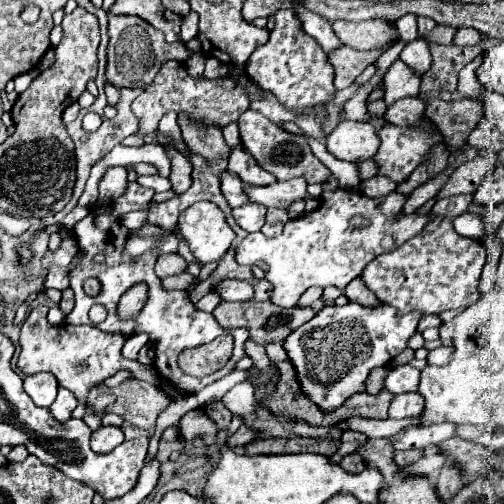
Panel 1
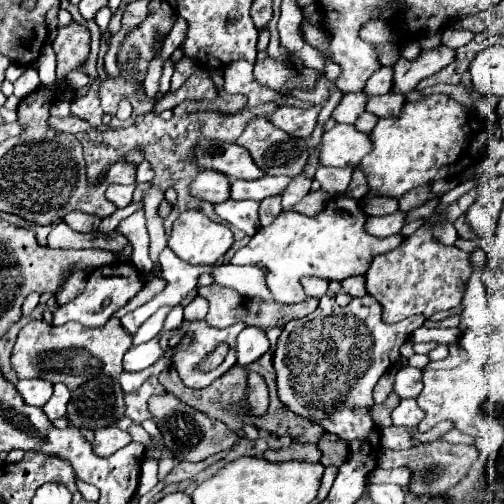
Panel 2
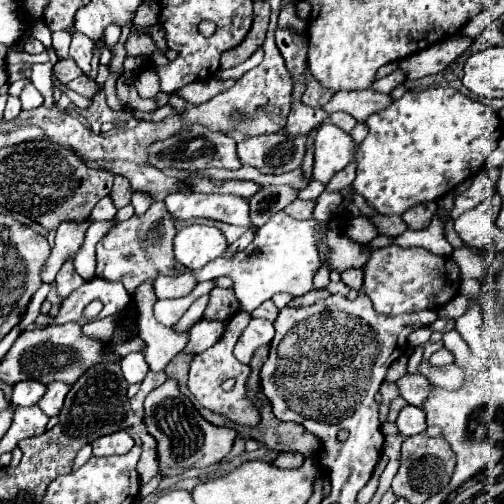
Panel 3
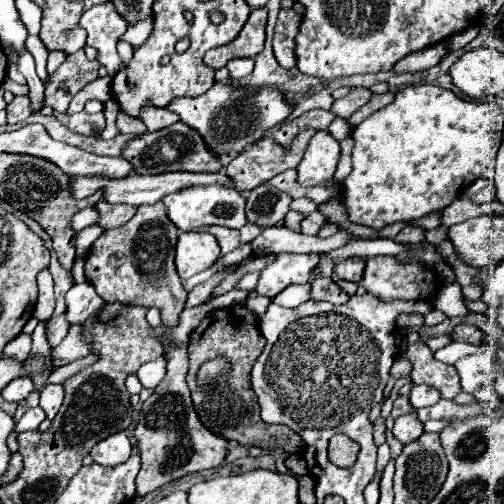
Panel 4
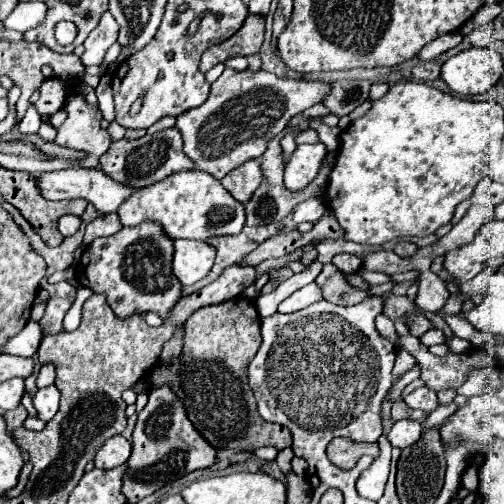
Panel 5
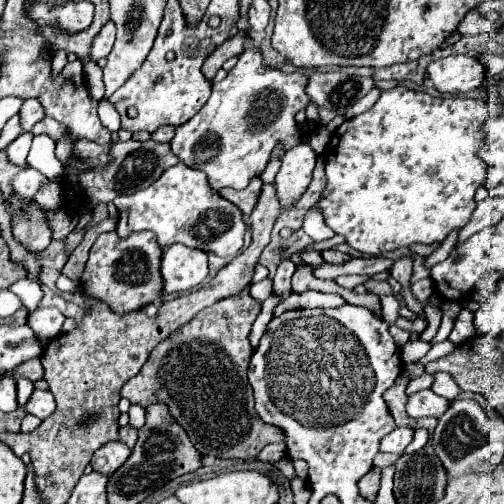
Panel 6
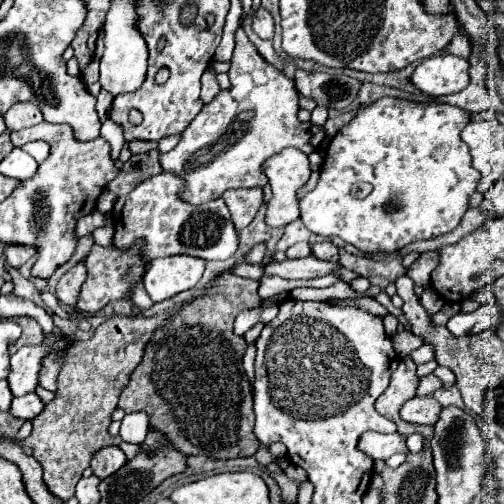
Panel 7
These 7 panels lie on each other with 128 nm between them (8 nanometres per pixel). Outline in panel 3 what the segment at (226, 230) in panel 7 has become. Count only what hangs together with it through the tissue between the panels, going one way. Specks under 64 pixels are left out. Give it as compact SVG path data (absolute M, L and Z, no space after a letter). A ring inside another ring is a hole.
M170 194L166 200L166 208L174 218L212 218L220 222L228 222L232 226L250 228L252 220L248 220L248 202L240 196L232 194Z

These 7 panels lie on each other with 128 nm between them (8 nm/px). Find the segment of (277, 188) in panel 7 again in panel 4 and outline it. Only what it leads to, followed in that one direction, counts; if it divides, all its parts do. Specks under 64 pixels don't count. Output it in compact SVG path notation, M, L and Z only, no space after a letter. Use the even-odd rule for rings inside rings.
M328 130L316 132L298 166L298 182L302 186L332 184L334 196L344 196L340 194L342 188L334 182L338 160L340 160L340 142Z

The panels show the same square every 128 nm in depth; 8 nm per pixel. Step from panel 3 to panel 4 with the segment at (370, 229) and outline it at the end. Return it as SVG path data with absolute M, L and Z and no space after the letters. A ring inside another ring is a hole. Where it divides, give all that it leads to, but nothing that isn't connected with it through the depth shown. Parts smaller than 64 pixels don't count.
M264 228L260 236L252 240L254 252L332 252L348 244L354 236L348 230L338 230L330 238L318 238L318 236L306 236L302 232L294 232L290 228Z

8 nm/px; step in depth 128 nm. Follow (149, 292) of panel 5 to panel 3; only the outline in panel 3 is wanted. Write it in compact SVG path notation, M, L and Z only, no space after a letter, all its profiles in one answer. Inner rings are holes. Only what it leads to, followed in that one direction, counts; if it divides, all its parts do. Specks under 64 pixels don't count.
M154 202L144 216L132 216L130 220L114 226L98 244L96 244L96 276L122 282L130 294L134 294L136 286L154 280L158 272L166 276L176 276L174 272L174 254L172 254L172 238L176 236L174 218L164 208L164 202ZM166 380L152 394L146 396L146 432L152 434L158 442L158 458L160 458L160 474L174 476L182 474L188 468L206 468L222 460L234 444L236 432L224 426L214 426L206 422L200 412L186 400L186 396L178 390L176 380Z

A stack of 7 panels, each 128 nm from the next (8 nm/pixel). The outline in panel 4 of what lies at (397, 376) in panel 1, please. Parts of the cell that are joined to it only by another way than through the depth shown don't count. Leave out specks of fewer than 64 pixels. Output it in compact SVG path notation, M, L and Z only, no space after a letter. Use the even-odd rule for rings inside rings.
M414 384L412 386L412 392L410 392L410 404L418 410L418 408L424 408L424 406L432 406L440 400L440 392L432 386L424 386L424 384Z

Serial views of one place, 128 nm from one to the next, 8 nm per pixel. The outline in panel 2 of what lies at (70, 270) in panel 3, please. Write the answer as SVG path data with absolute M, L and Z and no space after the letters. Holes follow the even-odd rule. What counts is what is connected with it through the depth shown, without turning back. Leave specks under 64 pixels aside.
M82 272L72 274L72 276L66 280L66 284L60 288L60 292L56 292L58 304L62 306L62 304L70 302L72 298L76 298L76 296L84 290L84 286L86 286L86 274L82 274Z

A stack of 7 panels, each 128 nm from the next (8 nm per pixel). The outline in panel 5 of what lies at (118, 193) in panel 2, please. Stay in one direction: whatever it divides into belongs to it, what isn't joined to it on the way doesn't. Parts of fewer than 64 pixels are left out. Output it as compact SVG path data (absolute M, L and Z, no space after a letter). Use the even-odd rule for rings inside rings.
M66 214L66 216L62 216L60 218L60 232L64 234L64 236L72 236L78 228L80 228L80 224L82 224L82 218L80 216L74 216L74 214Z

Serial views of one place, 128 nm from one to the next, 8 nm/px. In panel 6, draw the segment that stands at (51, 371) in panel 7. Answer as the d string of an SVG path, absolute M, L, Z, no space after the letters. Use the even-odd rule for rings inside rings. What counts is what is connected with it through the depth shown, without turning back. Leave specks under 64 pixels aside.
M32 358L30 362L22 362L20 366L16 366L12 372L8 372L8 374L4 374L4 376L12 376L12 378L16 378L16 376L26 376L28 380L36 382L36 380L40 380L40 378L44 376L44 370L42 370L42 366L40 366L40 358Z

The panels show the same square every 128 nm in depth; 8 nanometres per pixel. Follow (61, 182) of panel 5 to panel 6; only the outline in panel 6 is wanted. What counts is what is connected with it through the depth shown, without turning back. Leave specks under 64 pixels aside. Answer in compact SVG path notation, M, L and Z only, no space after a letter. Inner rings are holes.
M30 168L30 170L20 172L20 174L12 180L12 188L14 188L14 192L16 192L18 196L22 196L22 198L34 198L36 192L42 188L44 180L46 180L46 176L44 176L42 172Z

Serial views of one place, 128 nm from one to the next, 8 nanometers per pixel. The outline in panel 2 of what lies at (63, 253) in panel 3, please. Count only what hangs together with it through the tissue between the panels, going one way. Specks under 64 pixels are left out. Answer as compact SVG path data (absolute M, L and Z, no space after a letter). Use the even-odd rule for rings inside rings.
M70 212L70 214L64 216L64 220L76 232L98 230L98 226L100 226L100 218L98 216L90 216L90 214L84 214L84 212Z

